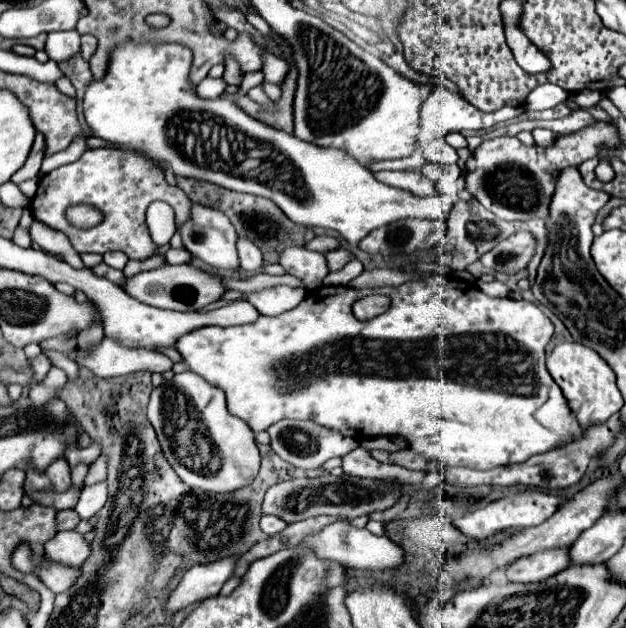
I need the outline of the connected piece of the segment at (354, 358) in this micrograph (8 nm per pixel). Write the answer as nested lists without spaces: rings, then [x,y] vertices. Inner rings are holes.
[[[433,274],[433,276],[421,278],[421,280],[409,280],[409,282],[401,284],[399,288],[383,286],[383,288],[359,290],[359,288],[351,288],[351,286],[337,286],[337,288],[335,286],[321,286],[317,290],[311,290],[297,308],[293,308],[281,316],[259,316],[259,320],[255,324],[247,324],[247,326],[197,328],[197,330],[191,330],[189,334],[183,334],[177,340],[175,348],[179,350],[179,354],[183,356],[183,362],[187,364],[187,368],[191,372],[199,374],[211,386],[221,388],[225,392],[229,412],[233,416],[245,420],[253,432],[267,430],[271,424],[275,424],[283,418],[311,420],[315,424],[333,428],[333,430],[341,432],[343,436],[351,436],[355,440],[365,440],[365,438],[373,438],[373,436],[353,436],[353,434],[397,434],[407,440],[411,450],[415,450],[417,454],[421,454],[429,460],[437,460],[445,466],[491,470],[497,466],[507,466],[507,464],[517,464],[517,462],[529,460],[535,454],[549,452],[549,450],[559,448],[559,446],[563,446],[571,440],[577,440],[585,434],[583,428],[577,424],[577,418],[569,410],[563,392],[559,390],[559,386],[553,382],[551,374],[545,368],[545,346],[551,340],[551,336],[553,336],[551,320],[533,302],[513,300],[513,298],[491,298],[491,296],[483,294],[473,282],[457,280],[457,278],[451,278],[445,274]],[[369,294],[387,294],[391,298],[391,308],[377,318],[361,322],[353,316],[351,306],[359,298],[365,298]],[[425,302],[433,302],[433,308],[425,308]]]

